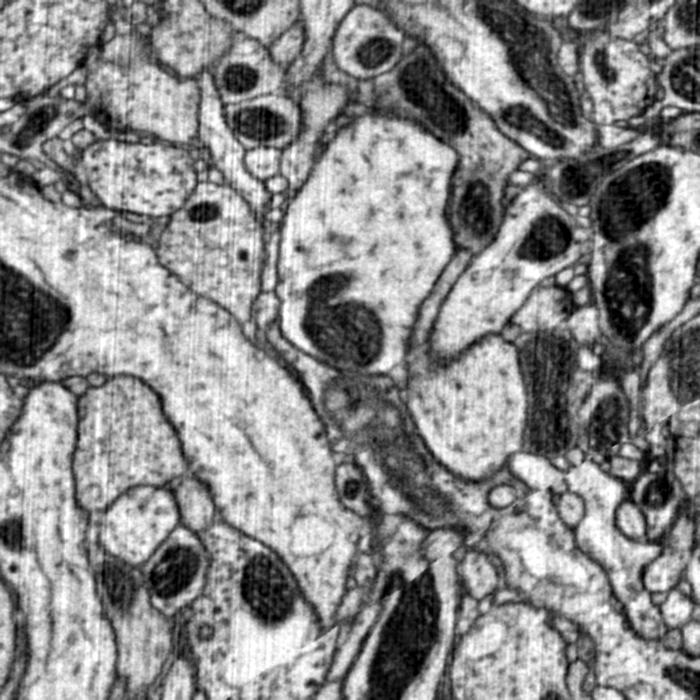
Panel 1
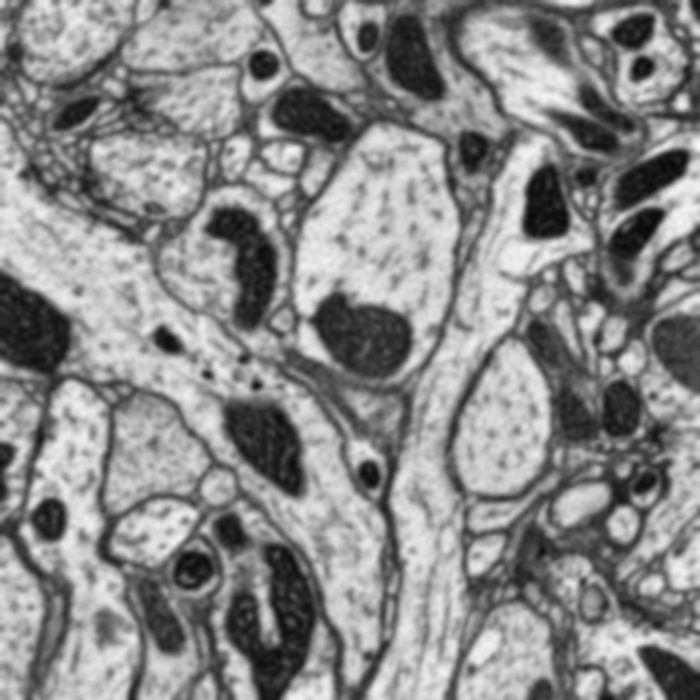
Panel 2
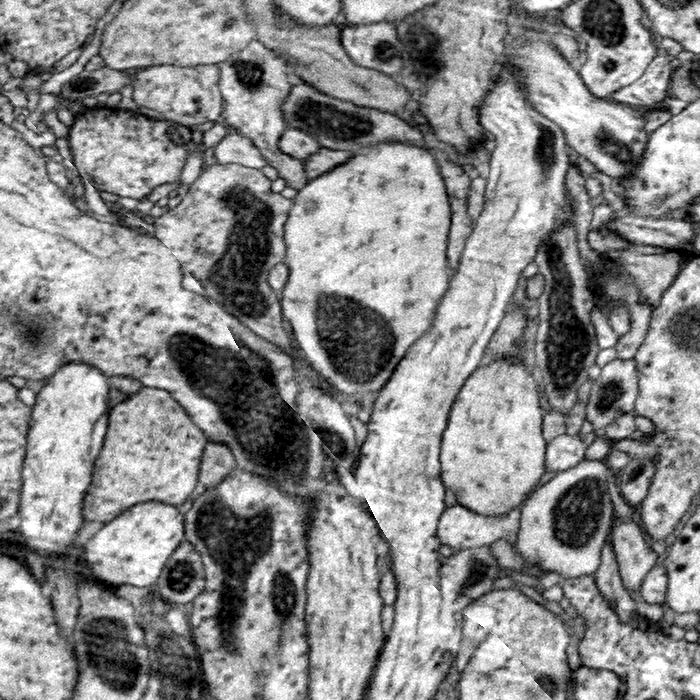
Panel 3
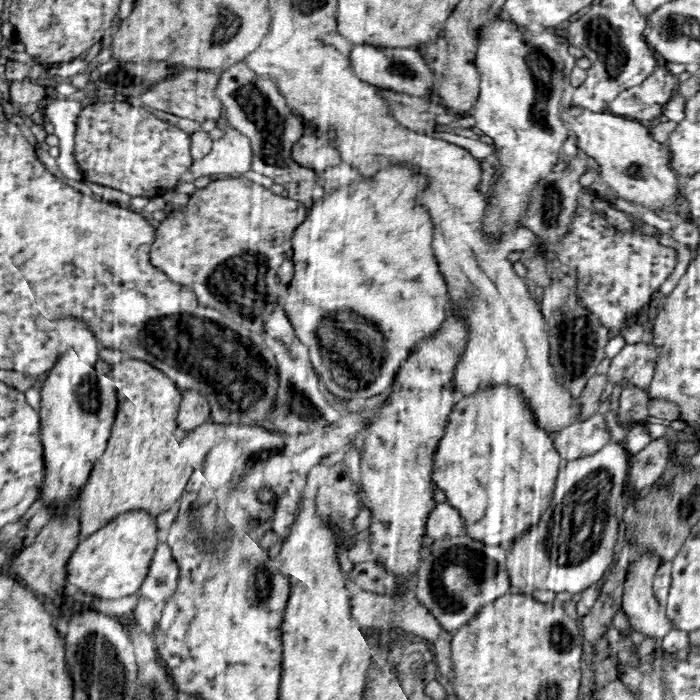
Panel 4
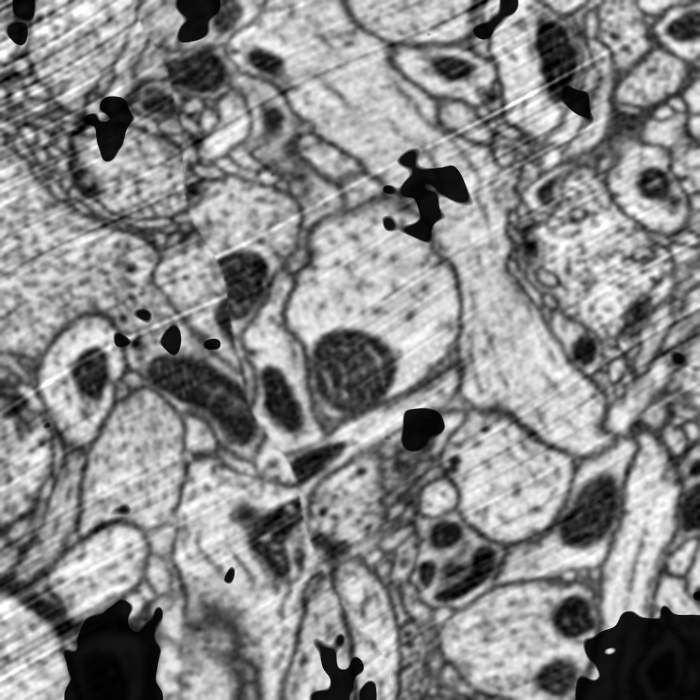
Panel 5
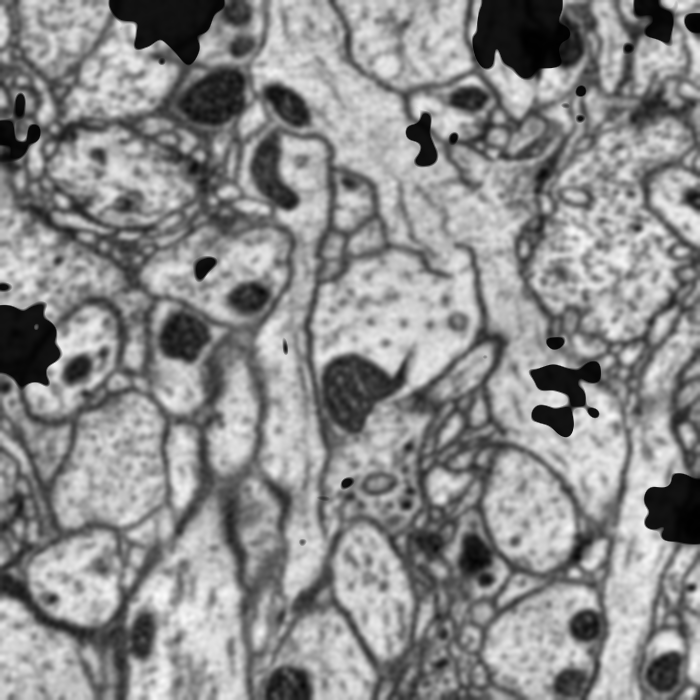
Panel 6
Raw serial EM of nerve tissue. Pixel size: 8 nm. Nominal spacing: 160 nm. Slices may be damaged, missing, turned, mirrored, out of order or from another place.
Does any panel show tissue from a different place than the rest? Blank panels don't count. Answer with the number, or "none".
none

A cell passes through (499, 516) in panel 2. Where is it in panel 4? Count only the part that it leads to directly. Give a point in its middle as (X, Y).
(577, 441)

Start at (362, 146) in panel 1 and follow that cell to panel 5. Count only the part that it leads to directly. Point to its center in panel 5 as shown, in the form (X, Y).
(370, 277)

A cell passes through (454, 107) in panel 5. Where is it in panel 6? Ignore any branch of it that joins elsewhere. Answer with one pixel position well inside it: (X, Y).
(476, 170)

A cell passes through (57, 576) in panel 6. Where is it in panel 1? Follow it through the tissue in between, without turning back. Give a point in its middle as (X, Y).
(140, 520)

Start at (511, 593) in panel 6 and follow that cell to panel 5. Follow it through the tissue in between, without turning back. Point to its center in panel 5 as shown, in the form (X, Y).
(580, 538)

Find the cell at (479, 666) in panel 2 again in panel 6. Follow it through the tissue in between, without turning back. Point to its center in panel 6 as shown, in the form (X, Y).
(544, 648)

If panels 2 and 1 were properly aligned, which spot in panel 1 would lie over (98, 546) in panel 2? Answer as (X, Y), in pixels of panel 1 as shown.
(70, 550)

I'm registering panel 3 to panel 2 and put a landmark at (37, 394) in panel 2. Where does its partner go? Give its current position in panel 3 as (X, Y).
(34, 392)

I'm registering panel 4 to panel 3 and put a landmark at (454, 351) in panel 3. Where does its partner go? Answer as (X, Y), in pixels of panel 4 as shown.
(447, 346)

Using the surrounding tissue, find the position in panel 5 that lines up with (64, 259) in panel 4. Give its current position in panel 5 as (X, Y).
(82, 276)

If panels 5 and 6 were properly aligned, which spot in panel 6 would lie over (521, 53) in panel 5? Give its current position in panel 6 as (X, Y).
(507, 78)

